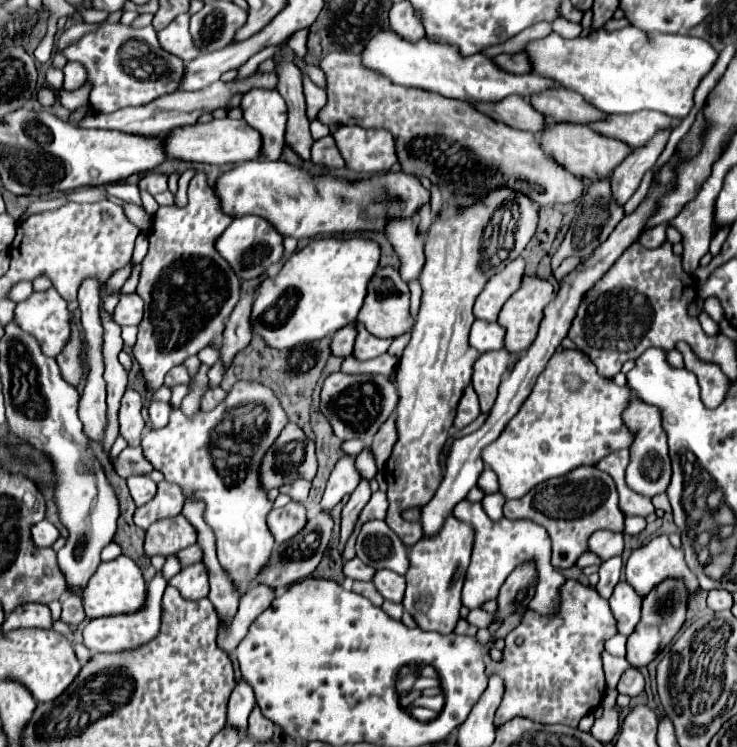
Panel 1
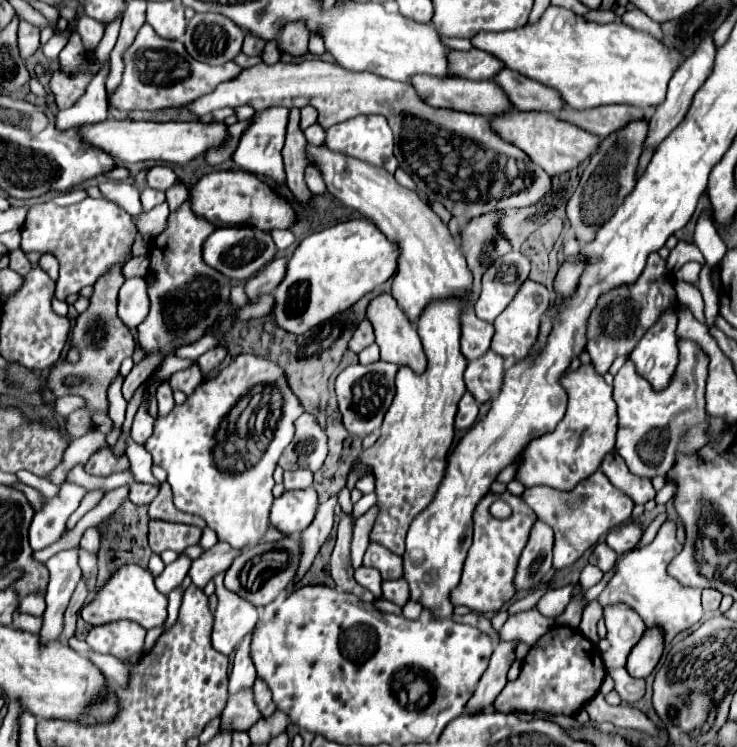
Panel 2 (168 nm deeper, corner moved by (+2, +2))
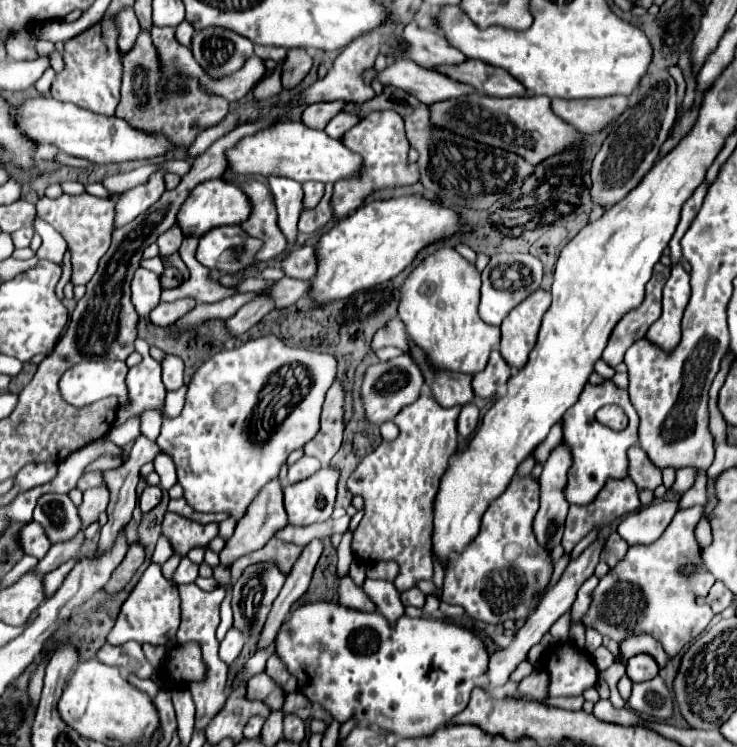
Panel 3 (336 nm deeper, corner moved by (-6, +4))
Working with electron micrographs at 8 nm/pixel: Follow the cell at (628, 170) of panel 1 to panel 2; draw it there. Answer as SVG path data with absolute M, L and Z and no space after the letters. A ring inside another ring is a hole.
M706 35L704 41L700 41L700 47L696 47L696 51L692 55L688 55L684 59L684 63L680 63L680 67L676 69L676 73L672 75L670 83L668 83L668 93L666 93L666 99L664 103L660 103L652 115L652 121L650 121L650 131L648 131L648 143L644 147L658 147L662 143L662 139L666 139L670 135L670 131L684 119L690 103L692 103L692 97L694 93L702 87L702 83L708 79L708 75L712 73L712 67L714 67L714 57L716 57L716 45L714 45L714 39L712 35Z

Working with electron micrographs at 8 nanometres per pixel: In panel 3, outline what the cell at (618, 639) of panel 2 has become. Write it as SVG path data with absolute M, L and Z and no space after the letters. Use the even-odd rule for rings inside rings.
M636 633L632 637L626 637L620 643L620 655L618 655L620 657L620 663L626 665L626 659L630 659L630 657L634 657L638 653L652 655L660 667L664 667L666 661L668 661L668 655L664 653L662 645L654 637L650 637L648 633Z

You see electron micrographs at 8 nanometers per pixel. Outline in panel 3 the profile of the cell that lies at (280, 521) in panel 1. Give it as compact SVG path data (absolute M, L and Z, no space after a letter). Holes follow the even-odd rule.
M324 467L308 481L288 485L284 489L284 507L288 513L288 523L296 527L306 527L312 523L322 523L332 515L336 499L338 471Z

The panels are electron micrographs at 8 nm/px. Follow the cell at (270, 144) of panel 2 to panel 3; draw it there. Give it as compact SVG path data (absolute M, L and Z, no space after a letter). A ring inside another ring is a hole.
M274 175L268 177L268 183L270 183L274 203L276 203L276 209L278 209L278 225L290 241L290 245L288 245L288 251L290 251L290 247L296 241L296 233L298 233L296 223L298 223L298 217L300 217L302 197L304 197L302 185L294 179L274 177Z

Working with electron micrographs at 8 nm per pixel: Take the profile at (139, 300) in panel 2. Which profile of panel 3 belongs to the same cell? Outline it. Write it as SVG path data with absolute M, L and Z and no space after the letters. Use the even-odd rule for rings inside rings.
M140 267L132 279L132 305L136 307L140 319L144 319L158 303L160 303L160 277Z

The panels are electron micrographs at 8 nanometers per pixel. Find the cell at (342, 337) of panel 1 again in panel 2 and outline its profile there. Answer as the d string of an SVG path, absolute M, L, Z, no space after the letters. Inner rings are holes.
M364 319L364 321L358 325L358 329L356 329L356 333L354 333L352 341L350 341L350 351L360 353L364 347L368 347L368 345L372 345L372 343L374 343L372 323L368 323L368 319Z

